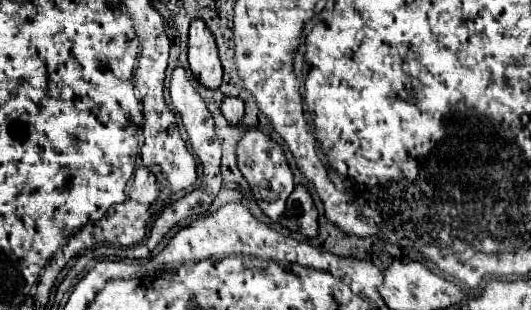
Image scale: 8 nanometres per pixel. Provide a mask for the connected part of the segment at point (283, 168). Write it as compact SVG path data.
M248 128L244 132L244 136L236 144L236 164L238 164L240 172L244 174L244 178L248 180L248 184L250 184L250 188L254 192L254 198L256 198L258 206L262 208L262 212L272 222L276 222L286 212L286 198L294 190L292 170L288 166L288 160L286 160L286 154L284 154L282 146L278 142L274 142L262 130Z

